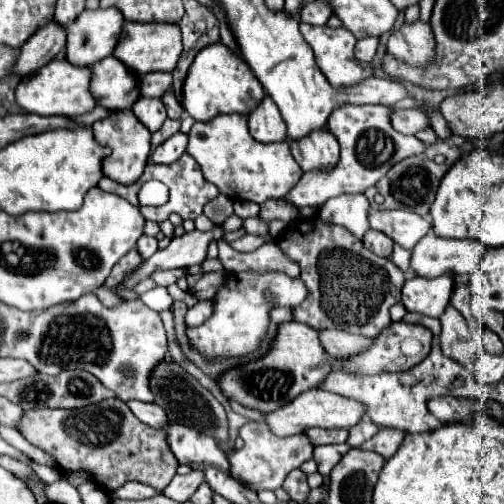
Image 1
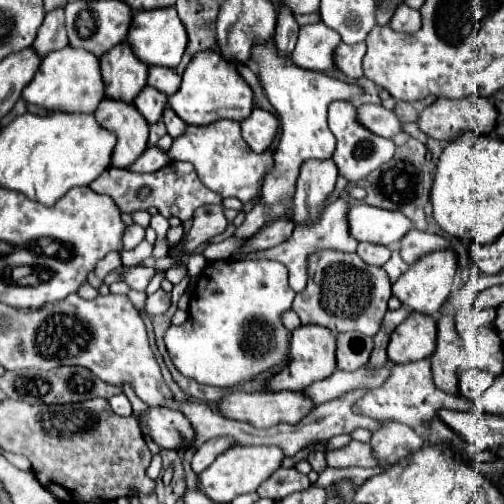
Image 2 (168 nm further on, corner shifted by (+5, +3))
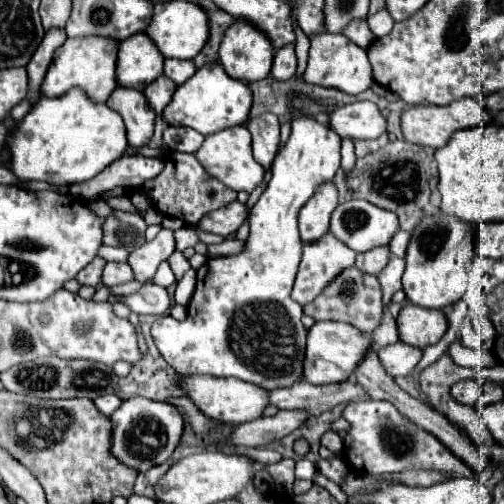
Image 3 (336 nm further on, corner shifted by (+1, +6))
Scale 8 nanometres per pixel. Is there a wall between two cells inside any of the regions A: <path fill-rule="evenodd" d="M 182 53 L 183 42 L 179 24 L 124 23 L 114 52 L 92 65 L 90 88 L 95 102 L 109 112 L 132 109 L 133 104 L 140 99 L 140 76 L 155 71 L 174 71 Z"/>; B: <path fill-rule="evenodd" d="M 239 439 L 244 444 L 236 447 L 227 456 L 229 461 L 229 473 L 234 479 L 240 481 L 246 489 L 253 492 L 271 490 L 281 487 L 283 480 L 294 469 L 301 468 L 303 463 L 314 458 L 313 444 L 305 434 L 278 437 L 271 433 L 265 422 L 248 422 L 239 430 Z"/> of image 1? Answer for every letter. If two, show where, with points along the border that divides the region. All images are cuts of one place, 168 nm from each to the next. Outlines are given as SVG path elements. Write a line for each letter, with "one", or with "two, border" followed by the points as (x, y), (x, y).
A: two, border (111, 54), (125, 65), (139, 76)
B: one

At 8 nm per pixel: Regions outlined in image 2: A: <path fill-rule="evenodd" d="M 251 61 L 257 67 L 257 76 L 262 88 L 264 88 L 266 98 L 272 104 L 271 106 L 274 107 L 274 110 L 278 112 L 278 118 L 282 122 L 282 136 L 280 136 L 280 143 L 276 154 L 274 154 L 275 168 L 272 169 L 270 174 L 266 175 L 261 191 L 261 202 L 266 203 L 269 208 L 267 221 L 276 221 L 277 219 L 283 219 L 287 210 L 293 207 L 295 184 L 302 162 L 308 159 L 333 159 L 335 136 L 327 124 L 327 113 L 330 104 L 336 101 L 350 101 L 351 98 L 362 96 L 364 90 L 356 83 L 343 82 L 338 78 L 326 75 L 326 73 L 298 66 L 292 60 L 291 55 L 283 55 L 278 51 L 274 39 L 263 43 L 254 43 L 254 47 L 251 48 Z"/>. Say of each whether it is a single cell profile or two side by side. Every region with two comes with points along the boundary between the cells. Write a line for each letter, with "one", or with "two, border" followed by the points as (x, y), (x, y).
A: one

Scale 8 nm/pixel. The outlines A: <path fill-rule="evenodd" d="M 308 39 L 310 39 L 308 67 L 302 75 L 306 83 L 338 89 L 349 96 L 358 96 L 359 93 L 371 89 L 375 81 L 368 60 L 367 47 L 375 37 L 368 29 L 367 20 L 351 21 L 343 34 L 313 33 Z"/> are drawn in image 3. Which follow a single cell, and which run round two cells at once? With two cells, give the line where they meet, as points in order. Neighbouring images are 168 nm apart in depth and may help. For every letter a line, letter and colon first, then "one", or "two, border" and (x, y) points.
A: two, border (344, 33), (355, 44), (366, 49)

